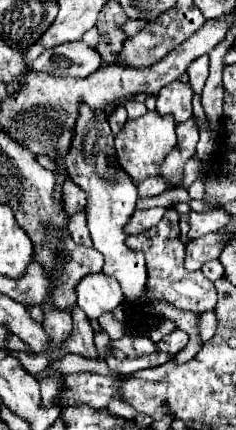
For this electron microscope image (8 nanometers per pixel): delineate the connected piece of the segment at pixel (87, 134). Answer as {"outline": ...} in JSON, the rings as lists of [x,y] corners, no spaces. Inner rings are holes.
{"outline":[[[86,104],[80,108],[80,116],[76,120],[74,128],[74,144],[70,144],[70,152],[66,154],[66,170],[68,176],[76,186],[80,186],[88,194],[88,228],[92,234],[94,248],[104,254],[104,268],[102,272],[108,276],[114,276],[126,300],[138,302],[146,294],[146,266],[142,252],[132,252],[126,248],[124,240],[124,226],[130,220],[138,192],[130,176],[116,164],[116,152],[114,152],[114,136],[110,132],[110,126],[106,122],[106,114],[102,112],[90,112]]]}

